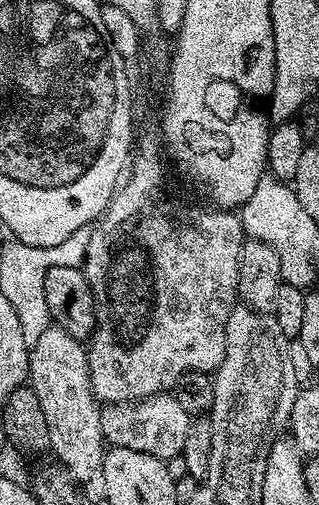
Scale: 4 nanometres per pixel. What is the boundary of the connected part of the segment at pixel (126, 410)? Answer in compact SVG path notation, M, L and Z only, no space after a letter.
M169 392L156 394L154 398L142 398L140 402L105 404L100 407L100 412L101 436L109 446L135 448L135 452L147 452L162 460L176 459L180 455L191 421L189 411Z

